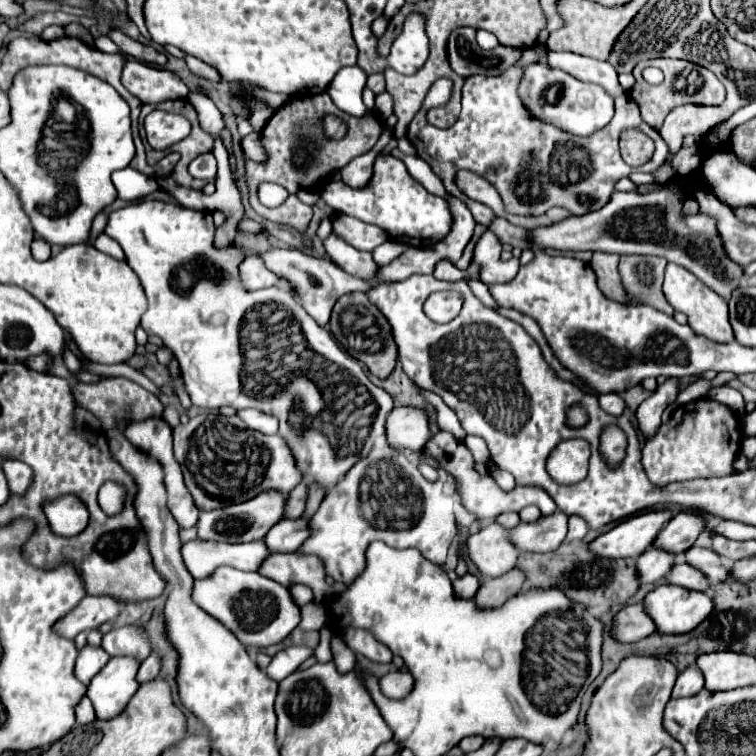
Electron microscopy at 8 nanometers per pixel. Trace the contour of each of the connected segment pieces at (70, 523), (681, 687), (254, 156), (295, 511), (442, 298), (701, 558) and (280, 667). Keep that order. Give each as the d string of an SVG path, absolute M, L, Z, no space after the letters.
M62 495L58 499L48 499L42 505L44 517L54 529L54 533L62 537L74 537L86 529L90 513L86 505L76 495Z
M690 665L690 667L686 667L678 675L676 685L674 685L674 691L672 691L672 697L696 695L702 689L704 689L704 675L702 675L702 671L696 665Z
M252 132L242 139L242 148L248 159L258 163L266 161L267 157L261 145L261 135Z
M300 483L294 491L290 491L290 497L286 501L286 517L290 517L290 519L302 517L304 507L306 507L306 499L308 499L308 485Z
M436 291L424 303L424 313L434 323L452 321L462 309L462 295L456 291Z
M694 545L694 547L690 547L690 551L686 551L686 561L692 567L700 567L700 571L712 583L720 583L730 577L730 569L724 565L722 557L718 553L714 553L712 549L702 549L702 547Z
M288 647L282 649L270 663L270 667L266 669L266 673L280 681L282 677L288 677L290 673L294 673L306 659L310 659L314 655L312 647Z

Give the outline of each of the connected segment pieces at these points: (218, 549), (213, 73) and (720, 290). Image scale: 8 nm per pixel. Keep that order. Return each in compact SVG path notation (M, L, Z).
M190 541L182 547L182 557L194 579L210 577L218 567L230 565L240 571L258 571L270 555L266 541L254 543L218 543L218 541Z
M186 55L186 63L188 63L190 71L196 73L196 75L200 75L200 77L204 77L204 79L210 79L210 81L214 81L214 83L220 83L220 81L222 81L220 73L218 73L214 67L210 67L208 63L204 63L204 61L196 59L196 57L190 57L190 55Z
M668 187L650 193L620 193L616 191L608 205L582 217L568 217L550 227L532 231L534 249L560 249L560 251L606 251L618 255L658 255L676 265L692 271L704 285L716 291L726 301L732 291L740 287L744 267L734 263L724 247L716 229L714 217L698 211L696 215L684 215L682 201Z

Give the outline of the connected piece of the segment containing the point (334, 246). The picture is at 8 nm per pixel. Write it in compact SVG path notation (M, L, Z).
M330 233L324 239L324 249L328 257L346 273L362 279L370 279L376 271L376 263L372 261L372 255L366 251L358 251L352 245L348 245L340 235Z

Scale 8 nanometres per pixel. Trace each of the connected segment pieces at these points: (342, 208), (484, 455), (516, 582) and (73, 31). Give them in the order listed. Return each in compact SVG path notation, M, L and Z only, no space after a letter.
M378 155L374 163L374 175L366 187L350 189L342 181L328 181L322 189L322 199L344 215L356 217L364 223L382 227L392 239L412 245L430 247L442 241L452 227L452 213L444 199L428 193L418 181L412 179L406 165L392 155Z
M466 437L466 441L464 441L464 445L470 449L470 453L474 455L474 461L476 463L488 463L490 461L490 451L488 451L488 447L486 447L486 443L482 441L482 437Z
M514 567L512 571L508 571L502 577L496 579L488 579L482 583L482 587L478 589L478 595L474 597L476 603L480 607L486 609L494 609L494 607L502 607L502 603L510 597L514 597L516 593L520 593L522 585L526 581L526 575L522 573L522 569Z
M70 23L70 25L66 25L64 27L66 29L66 35L68 37L74 37L74 39L80 39L82 43L86 43L86 45L94 45L94 37L88 33L88 29L84 29L82 25L78 25L78 23Z

